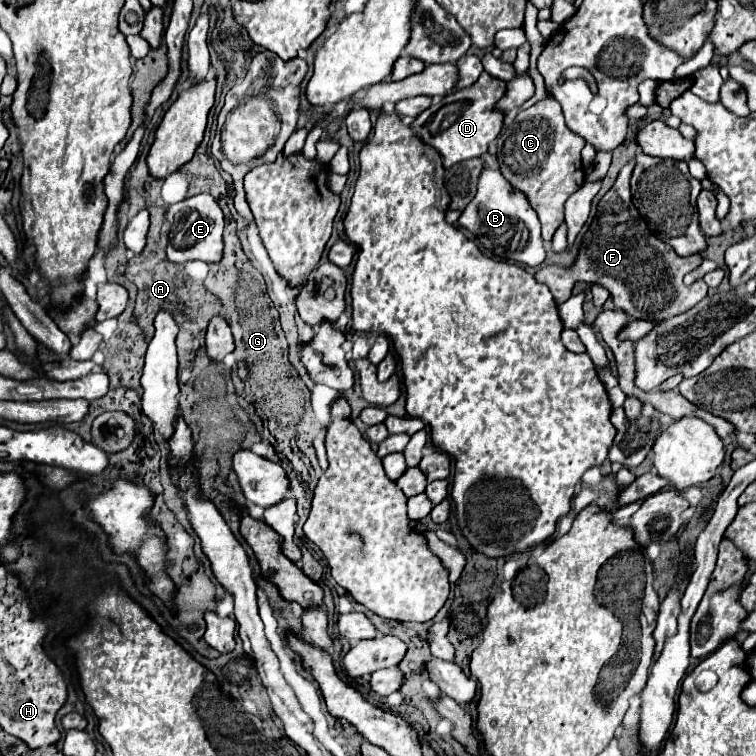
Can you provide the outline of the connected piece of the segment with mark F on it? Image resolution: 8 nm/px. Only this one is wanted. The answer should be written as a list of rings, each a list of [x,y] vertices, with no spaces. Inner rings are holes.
[[[635,159],[623,165],[613,187],[601,199],[593,225],[583,237],[575,265],[571,269],[549,265],[535,273],[535,279],[549,287],[559,305],[572,296],[573,285],[577,281],[587,281],[605,287],[611,293],[615,307],[625,311],[629,317],[661,321],[689,311],[707,295],[709,287],[703,279],[695,281],[691,287],[683,285],[683,275],[695,269],[701,263],[701,257],[679,257],[667,243],[659,241],[653,233],[649,233],[643,217],[633,207],[629,191],[633,167]]]

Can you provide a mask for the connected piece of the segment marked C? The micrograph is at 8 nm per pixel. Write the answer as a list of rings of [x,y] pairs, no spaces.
[[[553,97],[537,101],[533,107],[519,111],[515,121],[497,137],[499,169],[515,189],[521,189],[529,197],[531,207],[539,215],[545,243],[551,241],[555,229],[563,223],[565,201],[585,183],[581,165],[583,147],[585,139],[565,125],[561,105]]]

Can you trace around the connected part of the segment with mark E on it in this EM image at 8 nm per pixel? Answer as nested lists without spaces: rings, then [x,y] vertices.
[[[209,193],[187,197],[185,201],[179,201],[171,205],[165,213],[165,221],[171,223],[169,229],[169,247],[167,247],[167,259],[173,263],[185,263],[185,261],[205,261],[205,263],[217,263],[223,253],[223,213],[217,205],[217,201]]]

